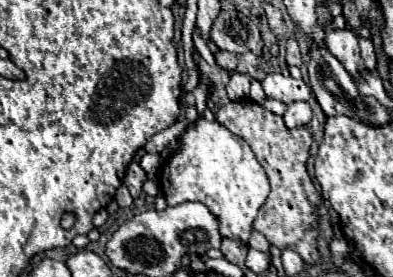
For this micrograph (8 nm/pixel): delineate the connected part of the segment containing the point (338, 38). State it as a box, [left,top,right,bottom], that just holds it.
[326,28,368,78]

